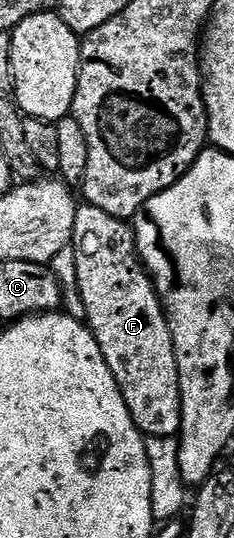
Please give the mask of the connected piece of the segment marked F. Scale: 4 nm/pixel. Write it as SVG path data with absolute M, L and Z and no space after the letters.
M79 205L72 239L76 288L82 293L85 321L122 389L138 429L149 437L174 438L183 427L174 341L163 299L154 291L138 259L130 225L95 206Z

